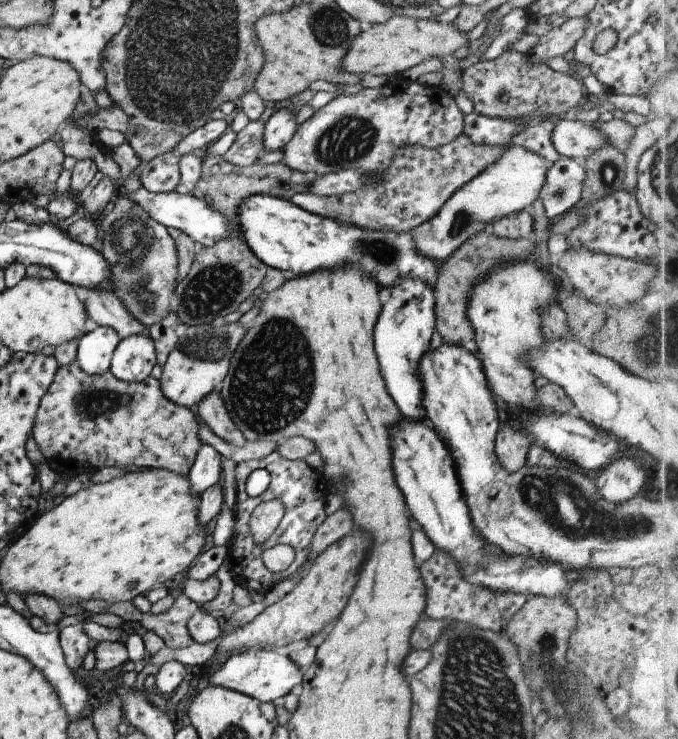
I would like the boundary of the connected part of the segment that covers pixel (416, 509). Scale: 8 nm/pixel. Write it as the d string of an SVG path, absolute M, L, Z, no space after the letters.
M404 418L404 422L392 426L390 442L392 442L394 478L404 494L410 516L424 528L432 546L436 548L435 550L444 550L444 554L448 554L452 560L456 560L460 574L464 576L466 582L488 588L494 594L524 594L524 596L528 596L528 599L531 596L556 598L556 596L564 596L570 572L575 571L579 575L582 573L580 570L564 570L558 562L550 562L548 558L534 558L534 556L520 556L520 554L510 556L488 543L488 540L472 524L470 510L457 476L455 462L448 452L448 448L444 446L436 432L432 428L428 428L424 422L414 422L414 420Z

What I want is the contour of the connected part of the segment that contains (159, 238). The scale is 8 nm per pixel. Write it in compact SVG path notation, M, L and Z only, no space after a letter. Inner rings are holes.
M128 193L118 196L112 212L105 212L96 222L102 238L101 252L112 270L113 294L144 326L159 324L173 308L178 278L177 250L167 227L150 218L138 202L128 198Z

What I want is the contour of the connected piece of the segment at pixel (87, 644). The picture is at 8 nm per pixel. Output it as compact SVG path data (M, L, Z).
M81 623L66 626L59 632L59 644L68 666L72 670L82 667L85 656L93 648L94 643L87 636Z

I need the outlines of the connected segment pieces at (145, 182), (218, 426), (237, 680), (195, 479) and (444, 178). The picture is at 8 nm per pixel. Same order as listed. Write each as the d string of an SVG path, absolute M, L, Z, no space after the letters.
M172 152L146 163L140 168L142 187L152 193L177 191L181 180L180 162L181 157Z
M218 391L202 398L194 412L218 439L222 438L224 443L238 447L248 444L249 441L244 437L244 434L241 434L228 415L228 410L226 410Z
M246 649L241 653L231 654L209 677L208 683L212 687L234 690L262 703L281 702L294 686L303 682L302 670L296 666L296 662L288 654L275 649Z
M203 444L188 474L192 496L199 498L210 486L223 480L221 455L216 451L216 445Z
M460 134L456 140L439 148L428 149L422 146L410 146L396 150L392 166L384 172L375 172L378 176L374 190L364 186L360 190L333 196L319 196L311 193L294 194L290 201L299 208L322 216L334 218L340 222L350 222L368 230L394 230L409 232L420 224L431 220L442 206L464 184L475 178L490 164L504 154L506 147L474 146L466 134Z

